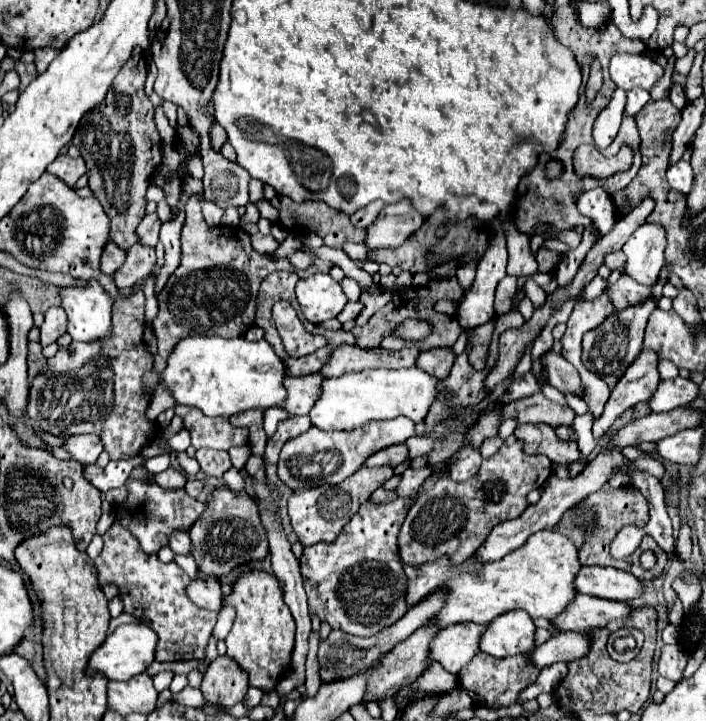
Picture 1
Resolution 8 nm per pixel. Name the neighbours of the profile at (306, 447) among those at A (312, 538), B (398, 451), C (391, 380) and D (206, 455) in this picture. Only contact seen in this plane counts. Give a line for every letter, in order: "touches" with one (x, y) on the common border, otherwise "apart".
A: touches (329, 486)
B: touches (381, 449)
C: touches (364, 424)
D: apart

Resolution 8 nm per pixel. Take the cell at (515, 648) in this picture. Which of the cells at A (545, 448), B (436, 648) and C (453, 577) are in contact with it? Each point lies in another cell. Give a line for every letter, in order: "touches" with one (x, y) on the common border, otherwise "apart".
A: apart
B: touches (480, 638)
C: touches (511, 610)

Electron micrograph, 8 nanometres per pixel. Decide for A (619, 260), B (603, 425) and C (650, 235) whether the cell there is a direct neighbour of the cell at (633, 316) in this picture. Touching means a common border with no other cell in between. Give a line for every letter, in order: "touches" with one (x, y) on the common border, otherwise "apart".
A: apart
B: touches (626, 368)
C: touches (657, 275)

